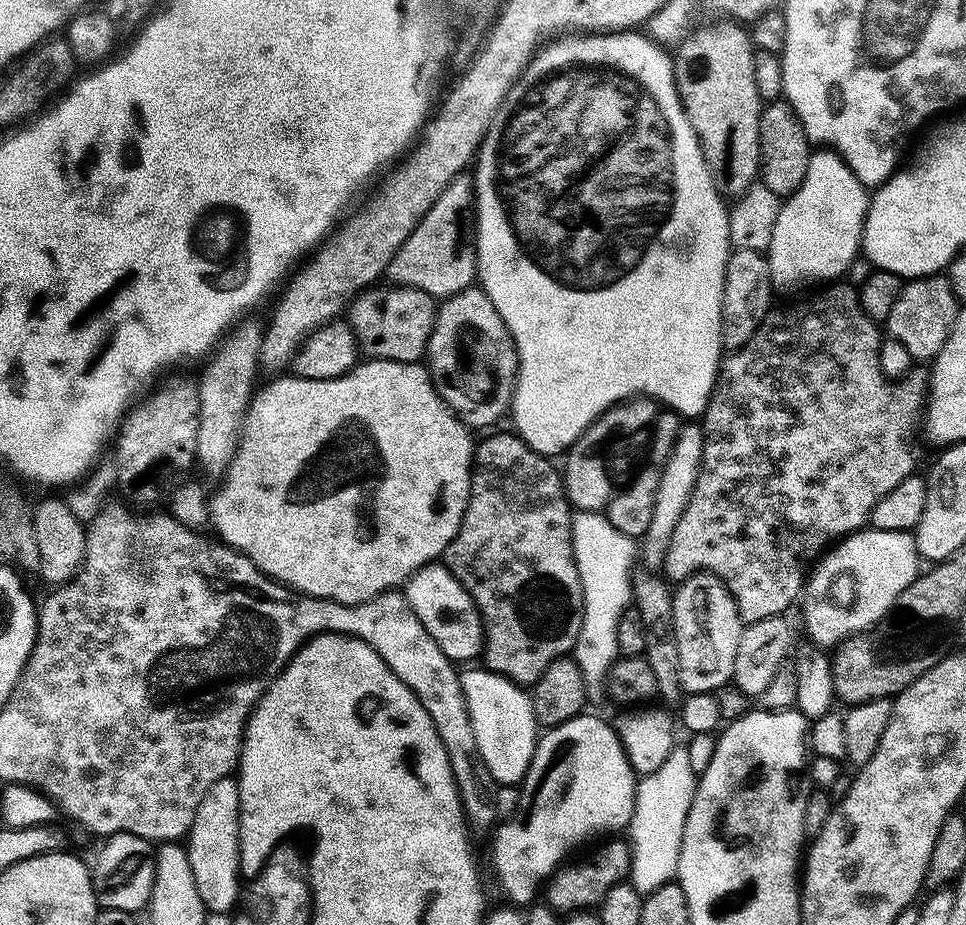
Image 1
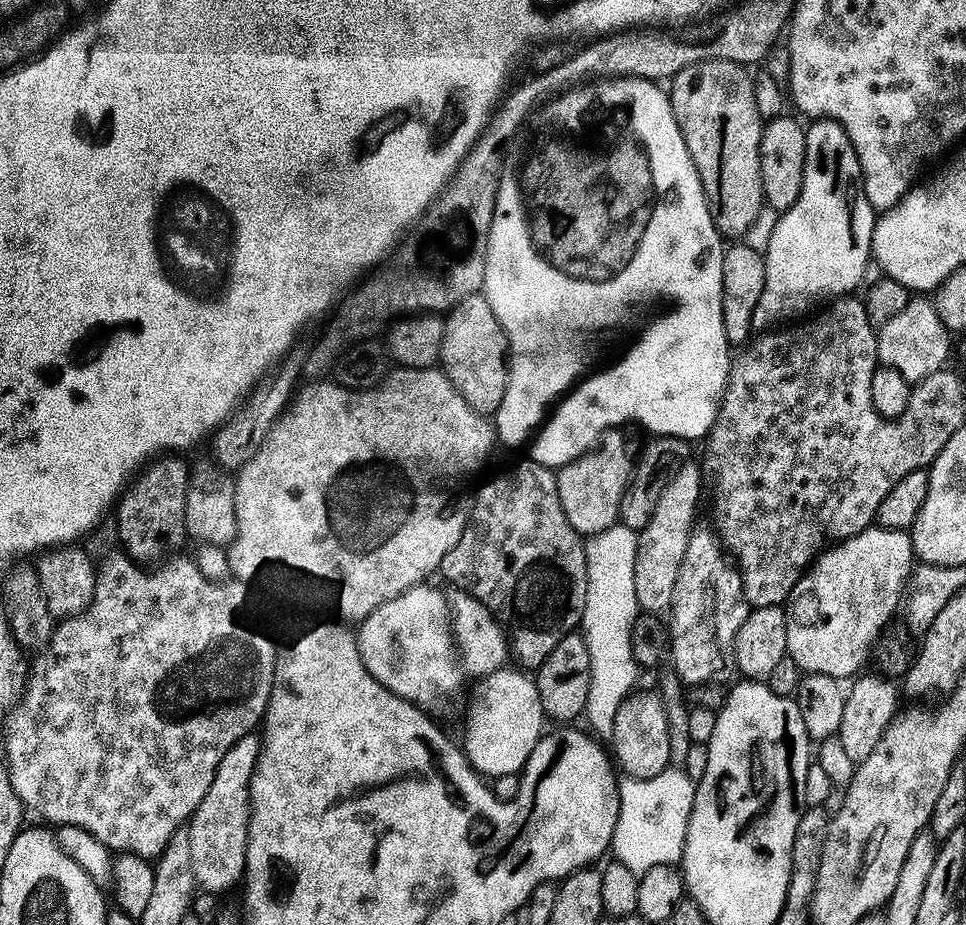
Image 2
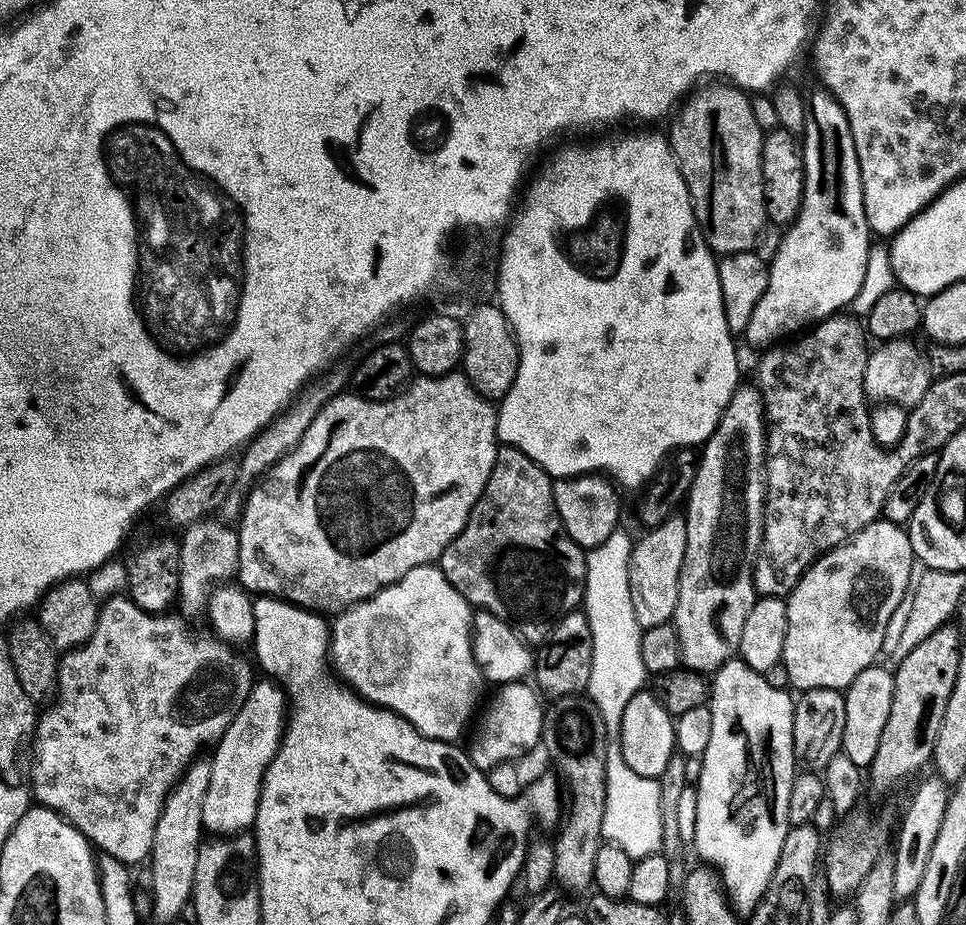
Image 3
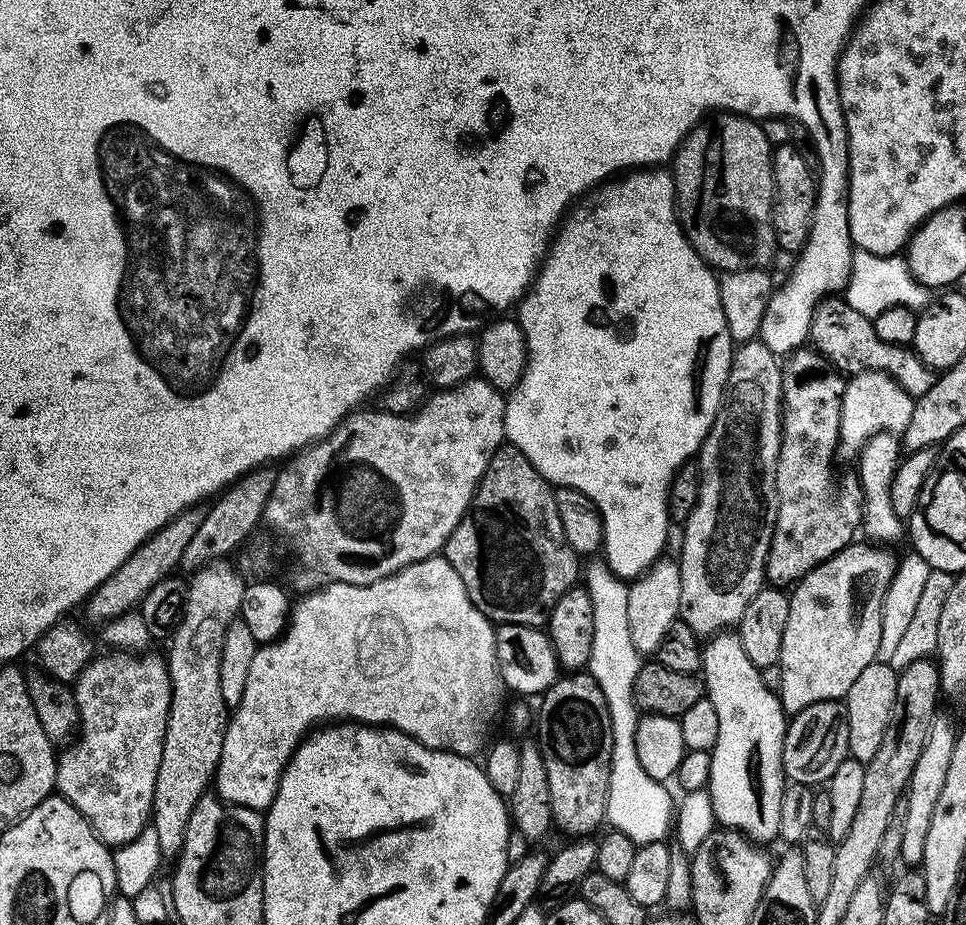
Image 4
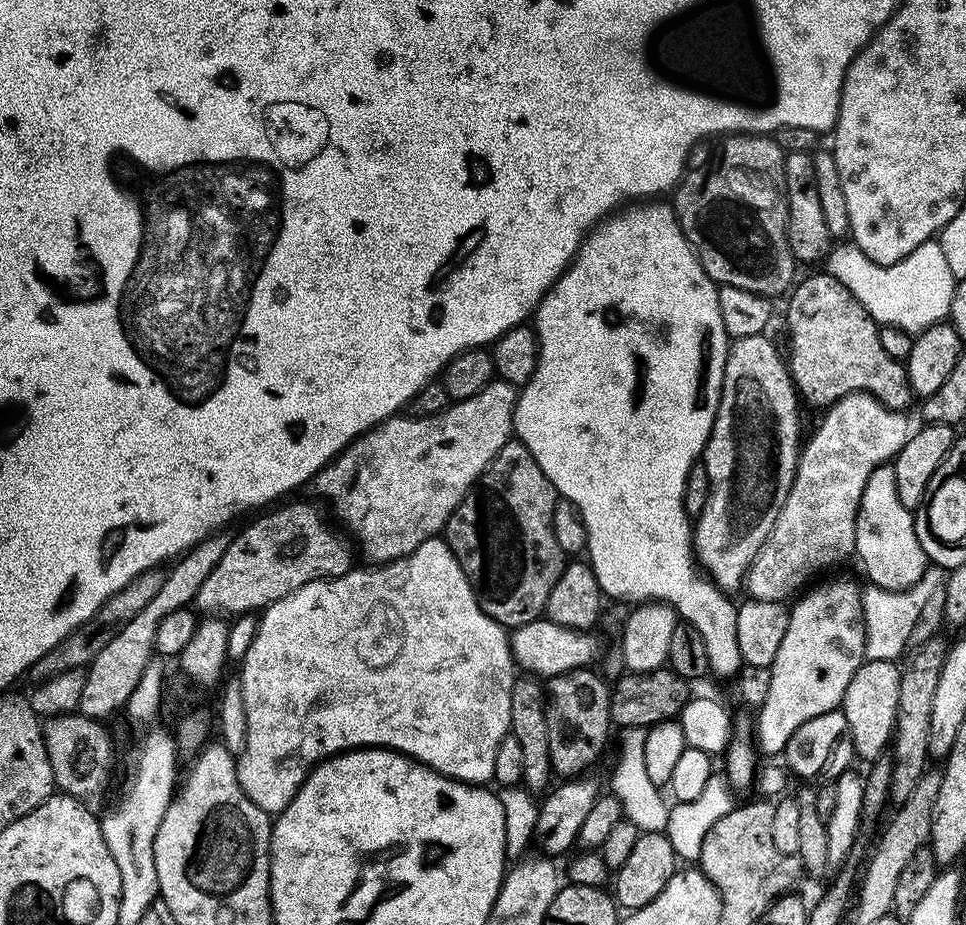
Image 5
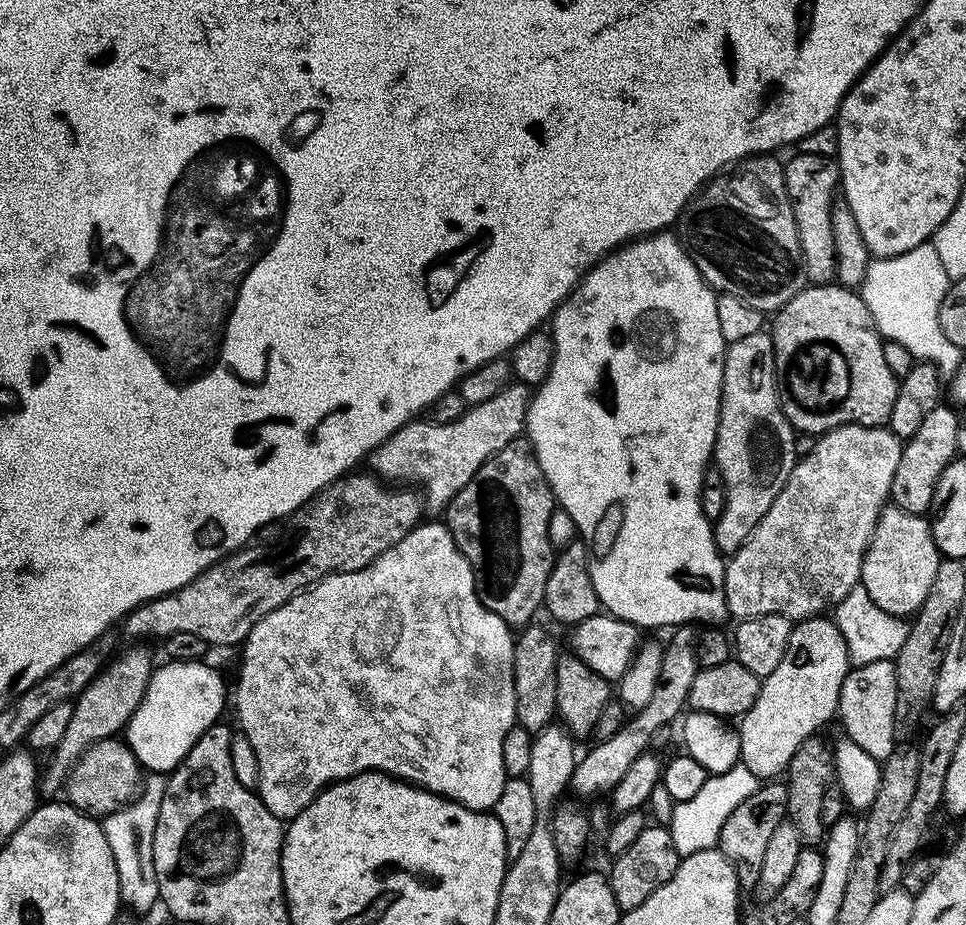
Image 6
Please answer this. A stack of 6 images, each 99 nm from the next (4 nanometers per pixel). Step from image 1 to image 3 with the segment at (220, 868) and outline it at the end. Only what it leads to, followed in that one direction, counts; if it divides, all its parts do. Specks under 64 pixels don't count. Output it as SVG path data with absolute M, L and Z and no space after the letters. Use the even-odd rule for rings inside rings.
M271 678L257 679L252 685L250 694L246 698L246 702L242 702L242 708L238 710L238 714L234 718L234 722L230 722L230 726L226 726L226 730L222 734L222 738L217 740L214 745L216 753L210 756L212 769L210 770L210 786L206 786L206 798L202 798L202 822L205 829L212 834L235 834L251 829L256 822L256 811L258 810L258 802L260 801L260 791L262 790L262 782L266 770L270 766L270 762L274 758L274 754L280 749L280 740L284 736L284 726L286 723L286 693L275 680Z

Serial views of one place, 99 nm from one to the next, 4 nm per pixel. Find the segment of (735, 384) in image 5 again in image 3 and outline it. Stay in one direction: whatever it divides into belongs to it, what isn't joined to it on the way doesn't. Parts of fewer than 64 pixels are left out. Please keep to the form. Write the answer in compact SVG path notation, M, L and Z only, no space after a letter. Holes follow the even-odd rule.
M755 386L744 387L737 387L711 438L703 445L704 453L699 453L696 477L686 497L686 558L682 558L678 606L671 623L678 630L681 665L701 674L716 673L727 660L739 653L746 614L750 614L758 599L752 571L764 537L764 503L768 501L768 476L764 472L764 461L768 459L768 429L764 422L764 399L760 397L760 392Z

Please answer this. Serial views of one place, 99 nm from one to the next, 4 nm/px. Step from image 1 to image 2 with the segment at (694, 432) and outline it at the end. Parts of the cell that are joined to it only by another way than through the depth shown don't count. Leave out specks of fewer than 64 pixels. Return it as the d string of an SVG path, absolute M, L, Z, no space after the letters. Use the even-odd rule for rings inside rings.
M684 464L680 469L677 467L671 473L673 476L667 477L666 483L660 489L650 522L646 522L646 526L639 529L634 562L634 594L640 612L664 614L671 609L674 582L678 582L678 566L682 566L682 554L686 554L688 538L694 531L692 523L696 520L700 487L704 484L700 477L701 465L696 464Z

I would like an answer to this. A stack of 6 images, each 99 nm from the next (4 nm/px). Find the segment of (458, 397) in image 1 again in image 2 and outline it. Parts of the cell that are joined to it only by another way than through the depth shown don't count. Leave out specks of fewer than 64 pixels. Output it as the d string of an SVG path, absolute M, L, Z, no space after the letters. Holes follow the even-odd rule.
M483 294L467 296L455 304L444 320L444 330L439 358L443 372L475 412L495 414L506 394L510 349L508 335L504 333L494 310L490 310L488 297Z

